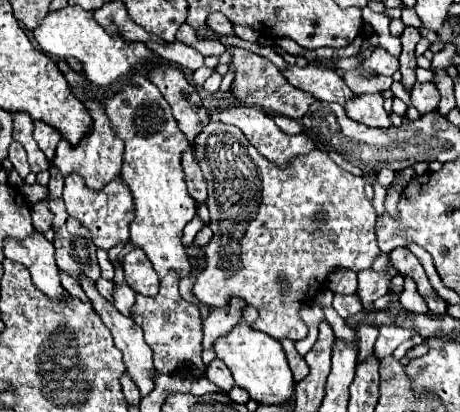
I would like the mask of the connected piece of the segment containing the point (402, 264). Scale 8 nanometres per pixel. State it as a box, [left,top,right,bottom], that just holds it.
[390,248,436,296]

